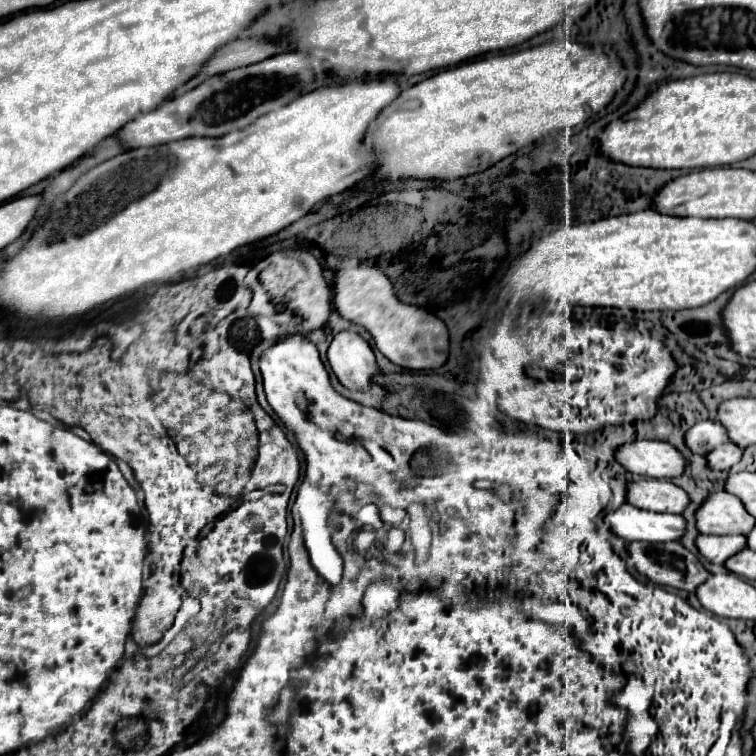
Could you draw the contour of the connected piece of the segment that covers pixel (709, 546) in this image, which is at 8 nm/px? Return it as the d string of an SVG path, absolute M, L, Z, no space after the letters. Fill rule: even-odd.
M698 534L694 540L698 552L712 564L724 564L732 554L746 546L746 536L706 536Z

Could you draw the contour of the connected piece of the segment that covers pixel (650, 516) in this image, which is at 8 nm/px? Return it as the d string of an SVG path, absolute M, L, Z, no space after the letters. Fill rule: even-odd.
M622 504L616 510L604 516L604 522L612 534L630 542L630 540L644 540L644 542L670 542L678 540L684 530L686 522L678 514L658 514L648 510L638 510L630 504Z

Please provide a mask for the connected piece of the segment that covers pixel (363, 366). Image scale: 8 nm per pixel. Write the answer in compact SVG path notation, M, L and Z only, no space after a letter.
M352 330L334 336L328 348L328 362L340 384L348 390L366 390L378 374L376 356L370 344Z

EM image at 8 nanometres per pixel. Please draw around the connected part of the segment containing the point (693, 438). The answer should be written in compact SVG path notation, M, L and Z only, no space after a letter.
M714 420L698 422L684 436L684 442L686 442L686 446L690 448L692 454L708 454L710 450L714 450L716 446L720 446L726 440L728 438L726 438L724 428L718 422L714 422Z

